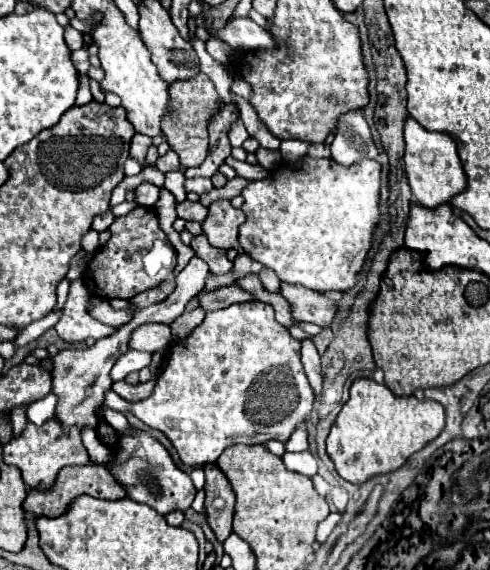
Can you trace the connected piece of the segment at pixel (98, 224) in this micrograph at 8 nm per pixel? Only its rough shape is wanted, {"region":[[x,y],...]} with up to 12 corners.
{"region":[[112,212],[94,218],[92,230],[104,232],[114,222]]}

